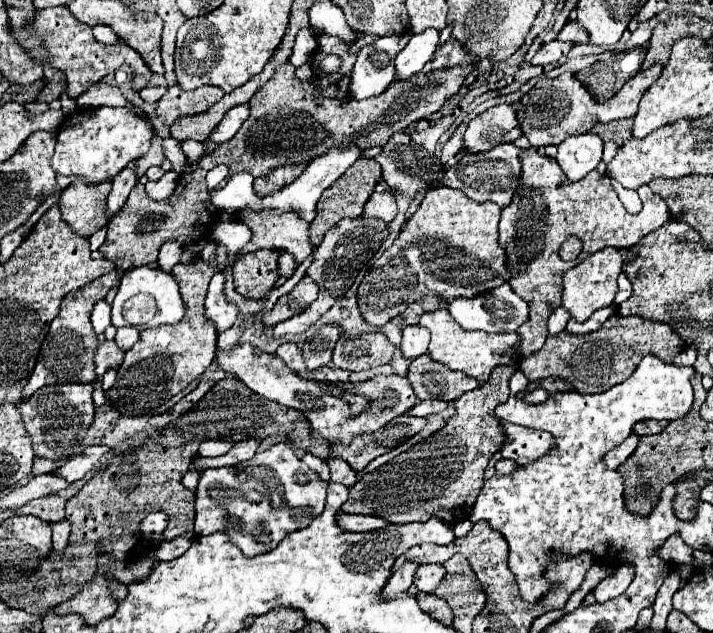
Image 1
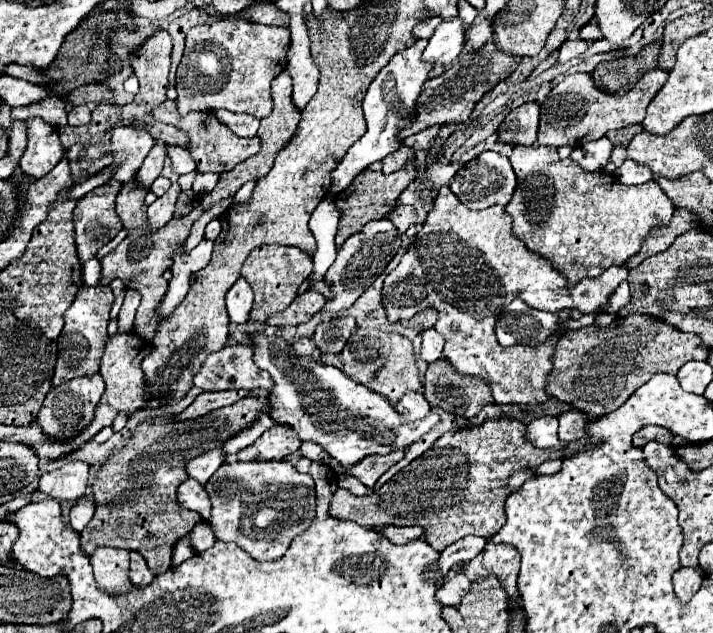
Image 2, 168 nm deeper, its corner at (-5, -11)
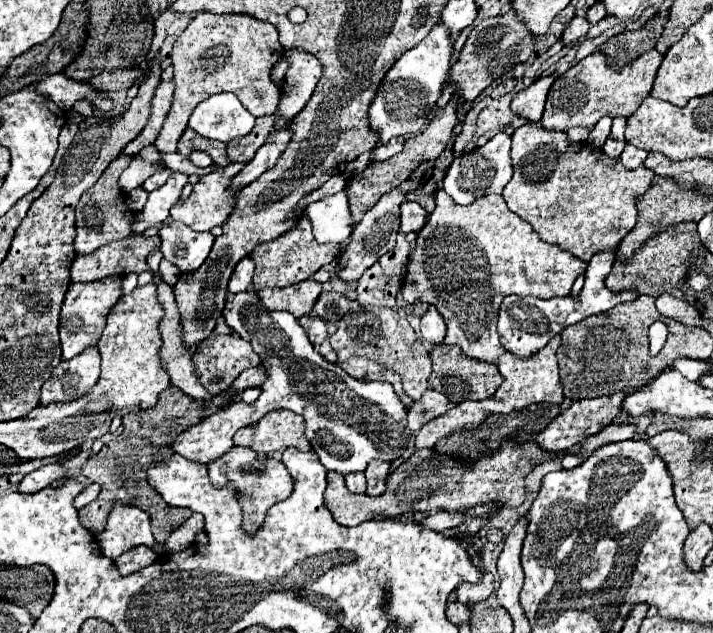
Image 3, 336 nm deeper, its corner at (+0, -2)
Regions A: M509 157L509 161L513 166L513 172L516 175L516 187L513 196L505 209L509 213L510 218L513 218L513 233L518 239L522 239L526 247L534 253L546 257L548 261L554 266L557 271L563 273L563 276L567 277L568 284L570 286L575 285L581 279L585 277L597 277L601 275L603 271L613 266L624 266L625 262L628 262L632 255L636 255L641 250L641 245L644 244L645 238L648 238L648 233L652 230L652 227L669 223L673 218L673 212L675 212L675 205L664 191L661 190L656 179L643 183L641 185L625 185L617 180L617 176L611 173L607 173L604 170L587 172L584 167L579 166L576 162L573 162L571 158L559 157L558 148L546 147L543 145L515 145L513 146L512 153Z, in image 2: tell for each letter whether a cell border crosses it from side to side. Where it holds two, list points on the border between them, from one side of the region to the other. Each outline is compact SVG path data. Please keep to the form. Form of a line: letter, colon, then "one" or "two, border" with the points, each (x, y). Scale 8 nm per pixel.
A: one

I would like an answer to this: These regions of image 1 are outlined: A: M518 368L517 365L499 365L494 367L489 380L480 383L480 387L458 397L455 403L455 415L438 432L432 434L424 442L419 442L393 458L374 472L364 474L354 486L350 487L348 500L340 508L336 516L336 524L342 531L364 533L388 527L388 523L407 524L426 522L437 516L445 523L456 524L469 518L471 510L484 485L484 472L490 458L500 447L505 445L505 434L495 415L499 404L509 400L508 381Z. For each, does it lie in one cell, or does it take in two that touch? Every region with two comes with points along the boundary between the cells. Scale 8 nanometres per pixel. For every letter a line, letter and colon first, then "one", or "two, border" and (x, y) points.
A: two, border (340, 512), (377, 515), (389, 522)

